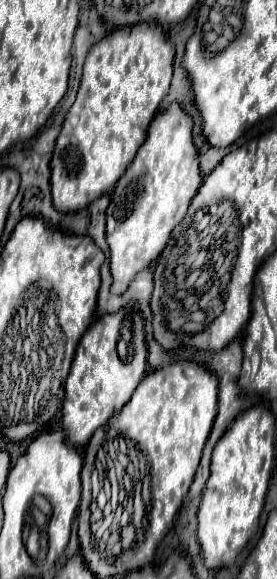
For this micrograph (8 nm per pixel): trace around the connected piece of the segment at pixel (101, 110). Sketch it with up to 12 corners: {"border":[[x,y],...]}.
{"border":[[153,22],[85,60],[53,206],[109,192],[145,142],[175,48]]}

